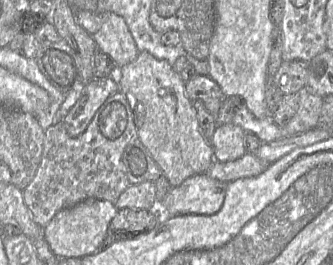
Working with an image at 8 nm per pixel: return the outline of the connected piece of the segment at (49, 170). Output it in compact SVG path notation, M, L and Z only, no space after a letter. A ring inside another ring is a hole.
M121 91L107 98L79 137L70 137L63 122L49 127L45 131L40 165L32 181L23 190L24 201L33 220L44 228L59 211L88 199L106 200L115 204L121 193L130 185L122 163L122 154L132 140L138 139L137 134L132 100Z

